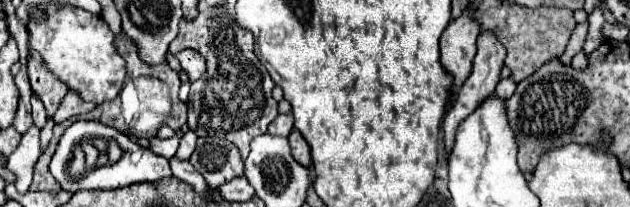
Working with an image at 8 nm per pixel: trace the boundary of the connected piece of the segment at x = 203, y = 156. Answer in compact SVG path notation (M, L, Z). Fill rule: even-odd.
M199 137L189 163L205 177L209 187L219 187L225 181L243 175L239 149L227 139Z

